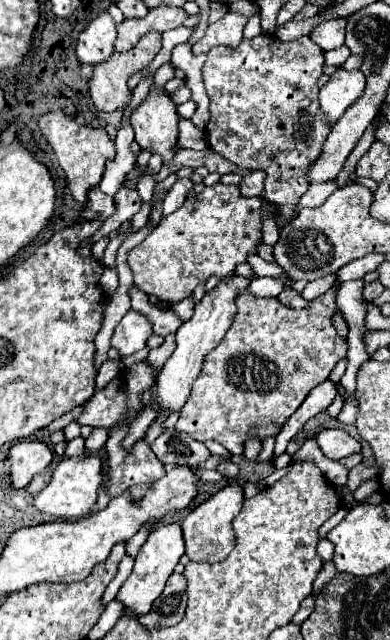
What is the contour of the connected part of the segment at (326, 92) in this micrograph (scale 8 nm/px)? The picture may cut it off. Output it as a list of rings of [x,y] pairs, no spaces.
[[[339,68],[319,92],[319,106],[327,118],[327,124],[333,126],[345,114],[345,110],[357,102],[363,92],[365,76],[359,70],[347,72]]]

